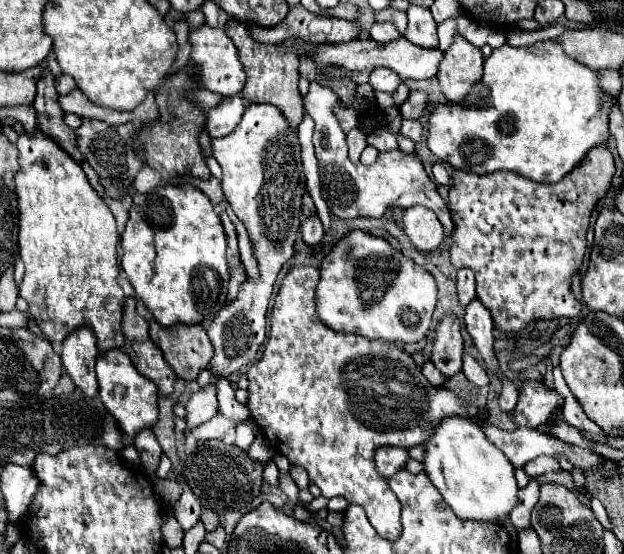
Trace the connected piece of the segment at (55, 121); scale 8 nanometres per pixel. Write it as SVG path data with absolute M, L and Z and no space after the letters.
M42 66L42 76L38 78L36 84L36 100L34 100L34 108L38 112L38 126L40 130L52 138L64 152L68 152L72 156L72 160L76 164L82 166L84 174L88 176L90 184L96 188L96 192L100 196L104 196L102 186L98 186L98 176L94 174L94 170L90 170L90 166L84 162L82 154L78 154L76 148L76 138L74 138L74 130L68 128L62 120L64 112L58 106L58 92L54 86L54 74L48 70L48 66Z

